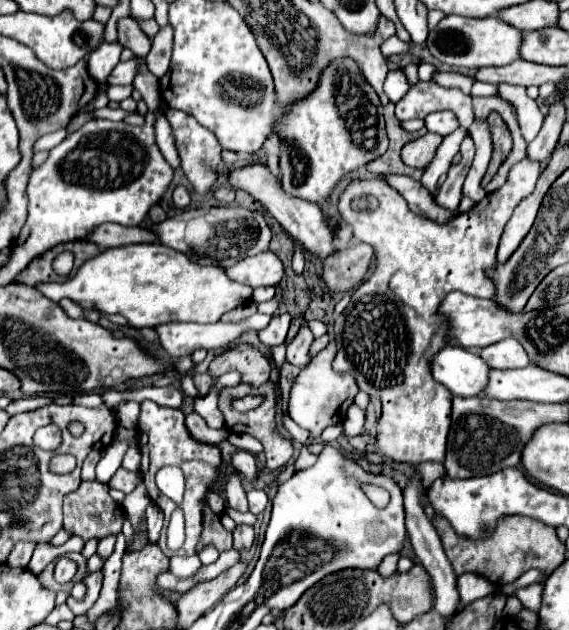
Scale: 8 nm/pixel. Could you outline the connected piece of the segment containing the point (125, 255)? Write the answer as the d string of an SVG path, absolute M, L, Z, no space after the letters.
M163 244L109 248L85 260L67 282L39 284L37 290L55 302L71 298L83 310L121 314L135 328L155 328L165 322L213 324L225 312L251 300L251 288L229 280L223 268L193 264L185 254L165 248Z

